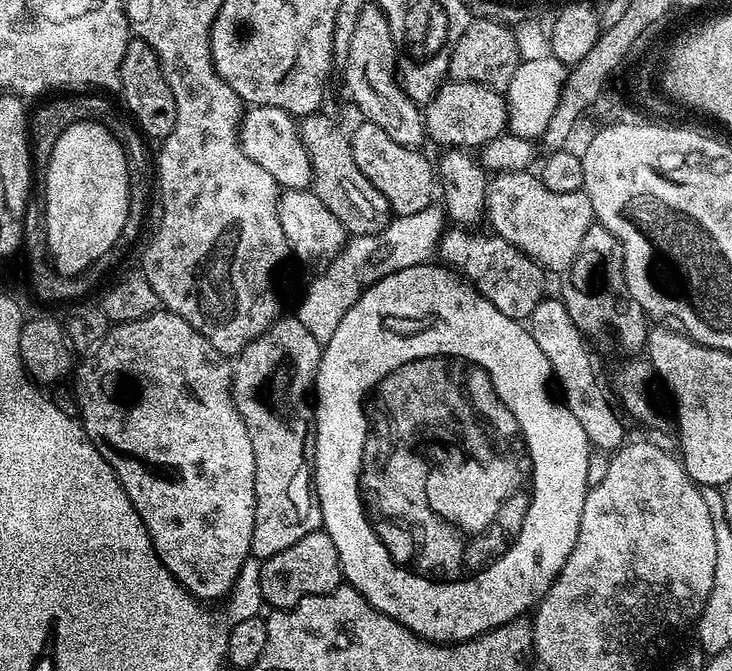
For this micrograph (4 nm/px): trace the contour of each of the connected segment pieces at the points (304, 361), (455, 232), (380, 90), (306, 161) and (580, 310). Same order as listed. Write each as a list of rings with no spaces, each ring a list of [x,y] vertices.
[[[284,314],[271,324],[265,332],[254,342],[247,344],[239,356],[235,357],[232,364],[232,400],[236,404],[238,414],[246,422],[246,434],[250,434],[250,446],[254,446],[254,498],[256,499],[256,509],[254,510],[254,538],[252,539],[252,556],[263,562],[269,560],[274,554],[282,554],[286,546],[294,546],[298,538],[306,538],[306,534],[321,531],[322,521],[320,519],[320,502],[316,499],[314,491],[314,424],[316,419],[316,409],[314,407],[314,389],[316,387],[316,375],[320,369],[320,354],[322,345],[302,322],[296,320],[295,315]]]
[[[460,226],[449,227],[438,241],[438,256],[441,256],[439,259],[462,274],[463,279],[494,306],[498,306],[498,310],[502,310],[506,318],[527,321],[534,306],[538,306],[538,302],[545,295],[540,265],[501,236],[471,236],[468,232],[471,231]]]
[[[369,2],[362,10],[362,14],[358,14],[358,22],[354,22],[354,34],[350,37],[348,54],[343,57],[342,64],[344,64],[344,84],[348,87],[357,110],[364,115],[361,117],[369,124],[382,126],[382,130],[386,130],[386,134],[390,134],[394,142],[407,148],[419,149],[420,143],[425,143],[426,140],[424,118],[421,109],[401,90],[400,81],[393,75],[396,71],[396,47],[390,38],[390,26],[382,10],[377,8],[375,3]]]
[[[252,106],[245,111],[240,122],[240,145],[248,158],[254,158],[266,174],[276,179],[281,189],[307,189],[312,183],[312,167],[306,148],[302,146],[297,121],[289,112],[274,106]]]
[[[595,222],[588,227],[586,238],[582,238],[582,246],[578,246],[578,254],[574,254],[564,278],[559,295],[578,330],[582,330],[597,349],[613,352],[619,358],[632,358],[645,351],[650,320],[626,286],[622,246],[610,230]]]

